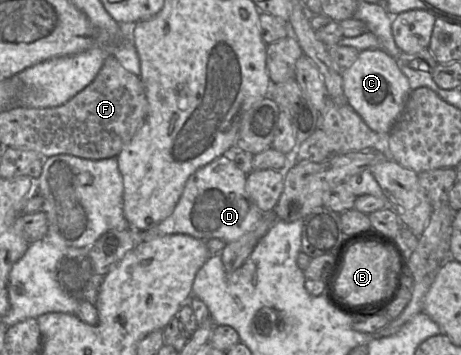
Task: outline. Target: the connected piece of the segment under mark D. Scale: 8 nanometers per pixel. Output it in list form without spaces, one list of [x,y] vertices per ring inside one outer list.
[[[222,155],[197,169],[186,181],[173,212],[156,226],[137,231],[142,239],[168,234],[185,234],[202,240],[217,238],[226,244],[249,232],[263,213],[249,201],[246,190],[247,174],[240,170],[230,156]]]

